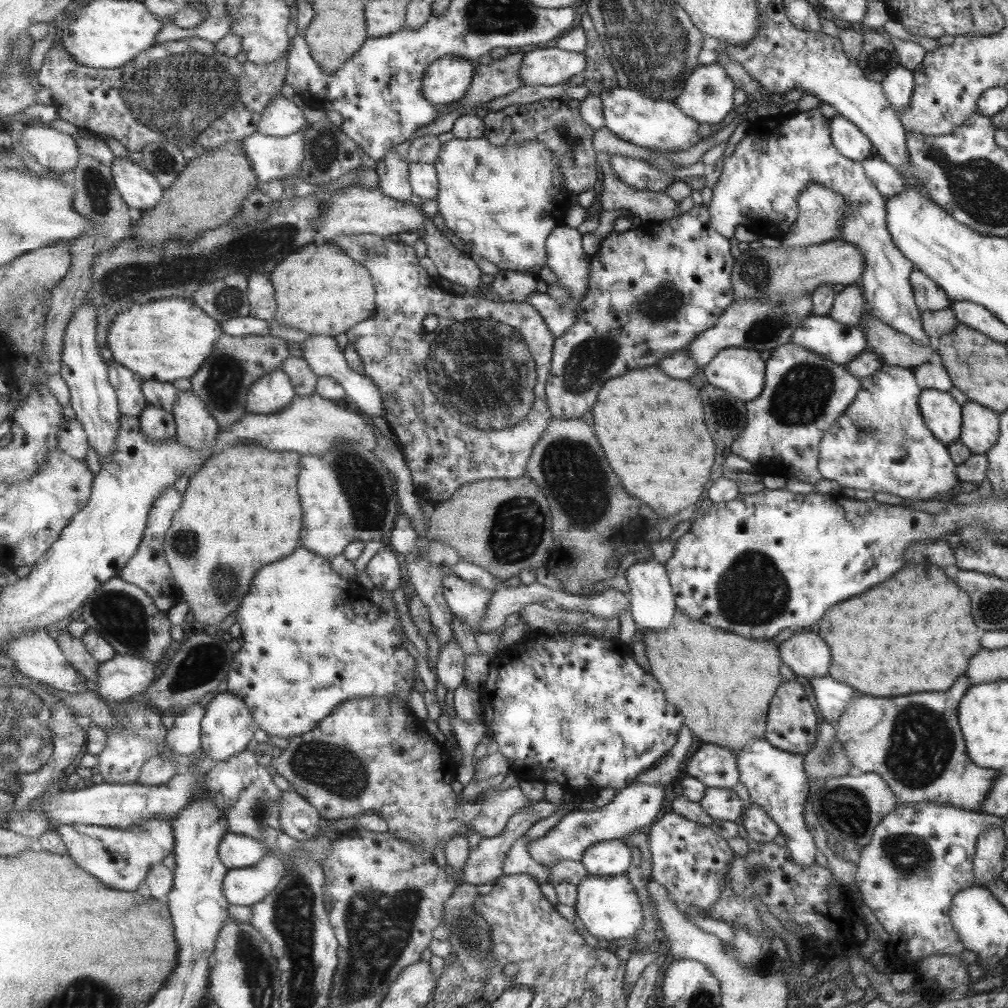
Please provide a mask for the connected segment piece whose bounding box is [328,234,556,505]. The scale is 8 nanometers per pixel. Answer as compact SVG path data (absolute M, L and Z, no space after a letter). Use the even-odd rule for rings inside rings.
M345 234L338 236L335 240L330 240L328 244L337 245L349 256L365 264L375 281L378 290L376 315L354 326L346 336L363 358L366 375L380 388L384 404L384 420L397 438L397 444L413 472L414 487L420 498L434 505L450 499L464 484L489 479L516 479L527 474L532 452L536 444L540 442L541 436L548 430L549 421L554 417L548 405L546 388L552 372L556 336L553 336L541 314L527 302L499 302L491 298L483 299L481 295L465 297L465 294L457 295L445 290L439 278L427 274L427 270L419 264L419 257L414 246L405 246L405 243L400 241L393 242L389 237L375 234ZM429 314L434 314L439 318L437 327L430 332L425 330L421 323Z

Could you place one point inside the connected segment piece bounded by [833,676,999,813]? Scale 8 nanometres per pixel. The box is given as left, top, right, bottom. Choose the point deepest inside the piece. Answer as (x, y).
(914, 742)

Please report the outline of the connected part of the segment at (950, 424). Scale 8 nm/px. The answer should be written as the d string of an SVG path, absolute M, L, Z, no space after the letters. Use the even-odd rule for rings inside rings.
M921 390L918 408L924 423L941 444L957 442L959 426L962 426L962 416L959 416L962 406L949 396L949 391Z

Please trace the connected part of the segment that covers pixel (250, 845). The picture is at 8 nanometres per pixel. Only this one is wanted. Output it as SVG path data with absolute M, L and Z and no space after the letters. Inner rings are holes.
M227 832L220 846L220 858L228 869L255 866L267 856L266 846L244 834Z

